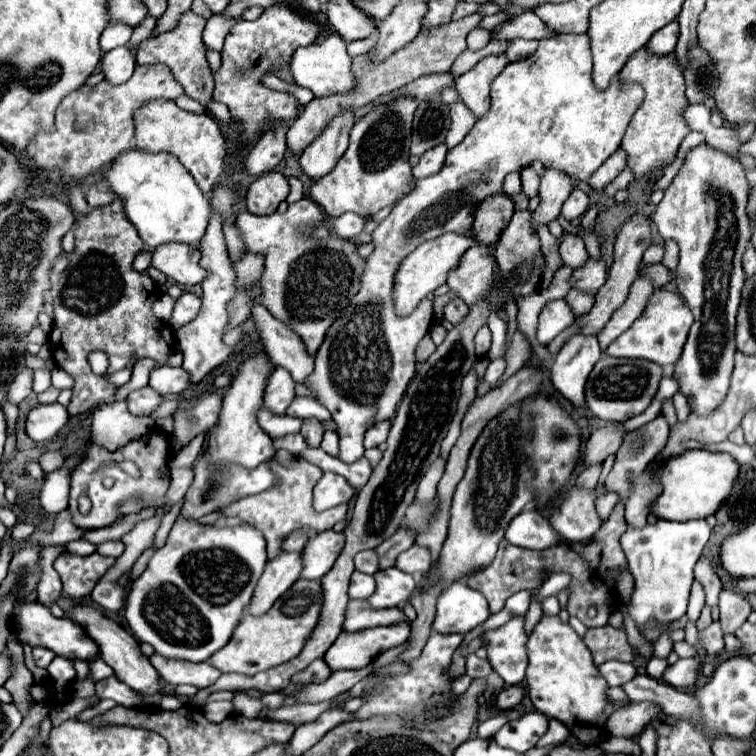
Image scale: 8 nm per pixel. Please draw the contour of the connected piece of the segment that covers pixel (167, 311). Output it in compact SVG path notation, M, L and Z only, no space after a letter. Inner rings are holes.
M168 294L160 296L160 298L154 302L154 314L156 314L156 318L162 320L162 322L168 322L170 316L172 316L172 310L174 310L174 302L176 302L176 300L170 298Z

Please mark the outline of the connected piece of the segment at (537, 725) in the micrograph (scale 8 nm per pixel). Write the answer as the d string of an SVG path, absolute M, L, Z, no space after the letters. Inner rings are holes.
M528 712L520 720L512 720L504 724L494 734L494 740L498 742L498 746L506 746L514 752L524 754L526 750L536 746L536 742L546 732L546 728L548 728L548 718L544 714Z

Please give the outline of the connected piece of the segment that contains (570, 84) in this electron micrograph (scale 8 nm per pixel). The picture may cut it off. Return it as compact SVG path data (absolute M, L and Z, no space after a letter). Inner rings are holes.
M556 34L552 38L542 40L538 44L538 50L530 58L510 62L492 82L490 110L474 124L474 128L466 134L466 138L458 146L448 150L444 168L434 176L418 180L414 192L404 196L392 208L388 218L384 218L372 232L374 252L364 260L360 290L354 296L354 300L350 300L346 312L338 320L334 320L330 332L326 332L326 340L322 342L322 348L318 348L316 352L314 374L306 382L314 398L330 410L332 420L338 426L338 434L340 434L338 458L342 462L354 462L362 458L364 432L374 422L390 420L394 416L396 406L402 400L416 372L414 350L432 326L432 318L434 318L432 300L428 298L424 298L410 316L398 316L394 312L394 300L392 300L394 276L400 260L404 260L410 252L414 252L418 244L438 238L440 234L446 232L466 234L474 222L476 206L486 196L502 192L502 182L508 172L520 172L522 168L530 166L534 160L540 160L544 166L558 168L570 176L580 174L580 180L586 180L596 168L602 166L602 162L610 154L614 154L620 148L622 136L630 124L632 114L642 102L644 92L638 84L622 86L618 78L614 78L608 90L602 92L594 88L590 74L592 74L592 56L590 56L590 44L586 34L578 34L578 36Z

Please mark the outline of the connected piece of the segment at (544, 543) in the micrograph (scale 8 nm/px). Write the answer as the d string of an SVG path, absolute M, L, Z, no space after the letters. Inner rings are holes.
M524 510L512 520L510 528L506 528L506 540L514 546L542 550L558 542L558 532L540 512Z

